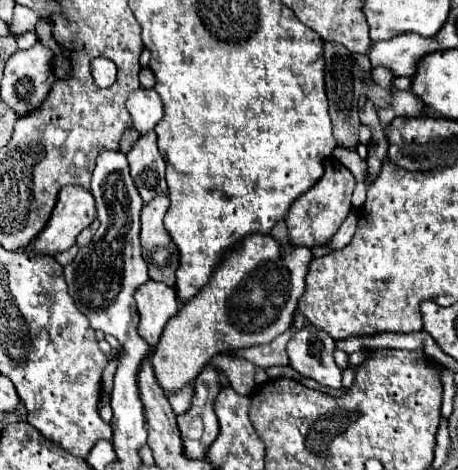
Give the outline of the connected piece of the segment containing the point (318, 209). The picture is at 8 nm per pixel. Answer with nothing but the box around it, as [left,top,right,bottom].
[285,158,355,248]

